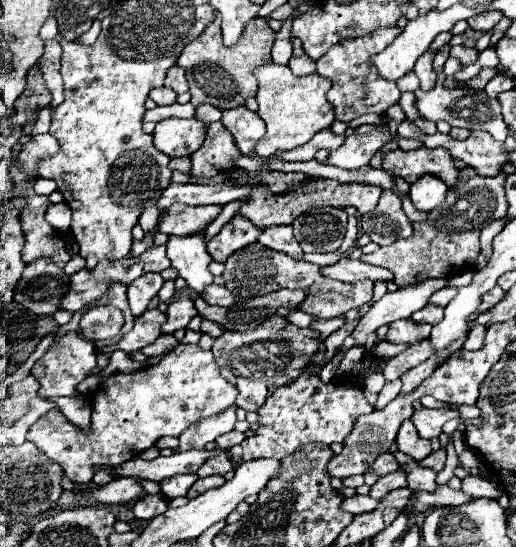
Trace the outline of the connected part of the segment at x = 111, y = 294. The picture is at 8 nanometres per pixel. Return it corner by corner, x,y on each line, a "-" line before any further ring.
115,284
109,288
109,292
97,300
97,304
113,304
117,306
123,314
125,314
125,320
127,320
127,328
133,324
133,316
131,316
131,310
129,310
129,302
127,302
127,288
123,284

